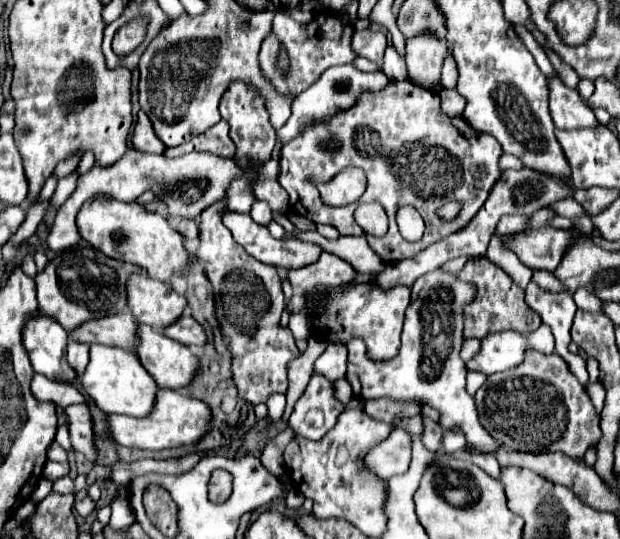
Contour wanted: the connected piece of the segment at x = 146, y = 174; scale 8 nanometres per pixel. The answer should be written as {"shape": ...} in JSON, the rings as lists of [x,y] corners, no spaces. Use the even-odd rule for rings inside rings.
{"shape":[[[186,154],[180,158],[172,158],[172,160],[164,160],[164,164],[144,164],[146,160],[120,160],[114,166],[102,168],[102,166],[94,166],[88,174],[78,178],[78,186],[74,190],[74,194],[60,206],[54,224],[50,226],[50,234],[46,240],[46,246],[54,252],[70,248],[74,244],[80,242],[80,234],[76,230],[76,214],[80,210],[80,206],[96,196],[110,196],[110,198],[118,198],[118,200],[128,200],[134,202],[142,192],[152,190],[156,196],[160,196],[170,210],[170,216],[182,216],[182,218],[194,218],[198,216],[202,210],[206,210],[206,206],[212,206],[214,202],[224,198],[224,190],[228,186],[228,182],[242,174],[242,170],[236,166],[236,162],[218,158],[214,154]]]}

